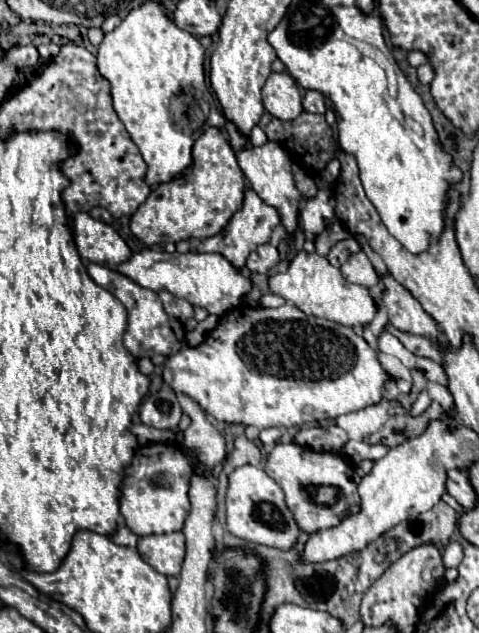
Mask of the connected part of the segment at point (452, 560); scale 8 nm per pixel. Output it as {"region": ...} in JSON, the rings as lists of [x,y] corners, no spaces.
{"region":[[[449,541],[445,551],[443,551],[443,565],[449,567],[457,567],[463,559],[463,545],[459,541]]]}

